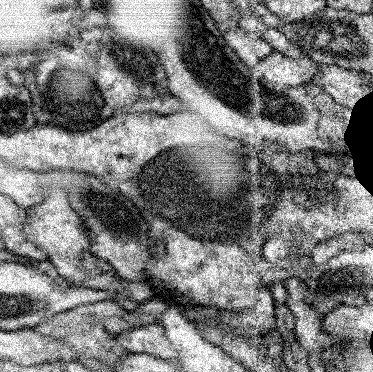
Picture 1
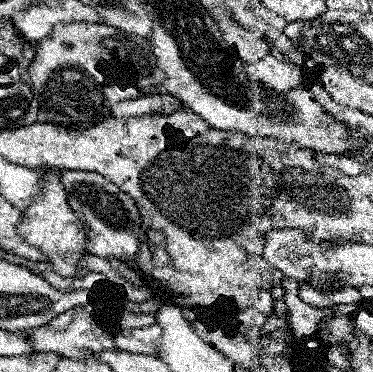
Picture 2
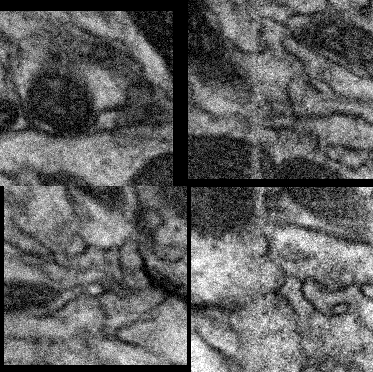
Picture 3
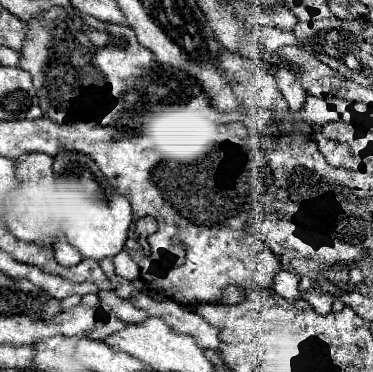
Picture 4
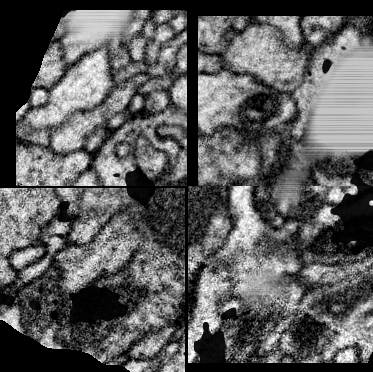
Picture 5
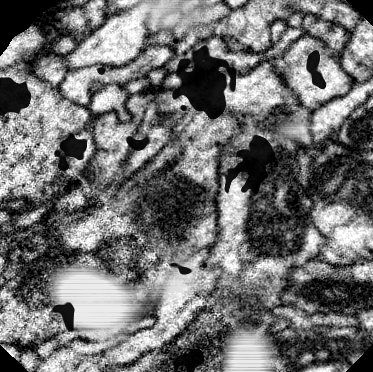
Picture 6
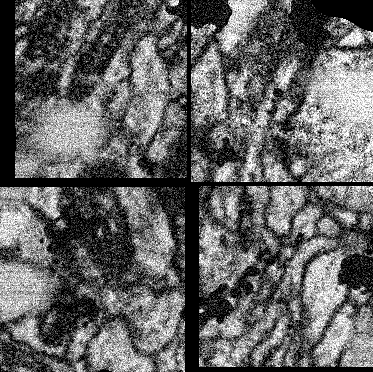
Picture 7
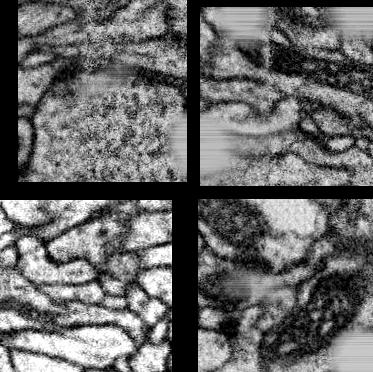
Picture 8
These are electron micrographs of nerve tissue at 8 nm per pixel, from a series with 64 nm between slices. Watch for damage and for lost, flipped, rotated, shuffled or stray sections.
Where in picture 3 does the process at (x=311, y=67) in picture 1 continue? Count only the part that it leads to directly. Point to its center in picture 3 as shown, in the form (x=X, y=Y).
(x=267, y=75)

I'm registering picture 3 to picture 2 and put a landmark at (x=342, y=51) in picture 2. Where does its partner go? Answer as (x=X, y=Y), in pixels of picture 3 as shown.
(x=343, y=44)

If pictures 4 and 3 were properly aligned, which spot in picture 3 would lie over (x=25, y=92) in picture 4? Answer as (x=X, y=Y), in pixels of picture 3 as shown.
(x=11, y=102)

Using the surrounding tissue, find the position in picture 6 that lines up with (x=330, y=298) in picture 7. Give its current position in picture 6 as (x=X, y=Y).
(x=129, y=19)

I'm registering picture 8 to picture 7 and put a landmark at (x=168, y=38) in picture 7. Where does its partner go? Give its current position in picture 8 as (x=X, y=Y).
(x=326, y=125)

